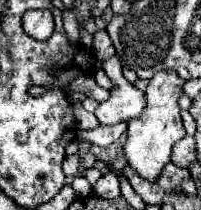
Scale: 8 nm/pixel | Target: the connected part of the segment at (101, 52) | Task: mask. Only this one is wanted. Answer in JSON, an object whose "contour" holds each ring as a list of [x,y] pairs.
{"contour":[[[97,30],[93,34],[93,54],[99,58],[99,60],[107,60],[111,56],[115,56],[115,48],[111,44],[111,38],[105,30]]]}

